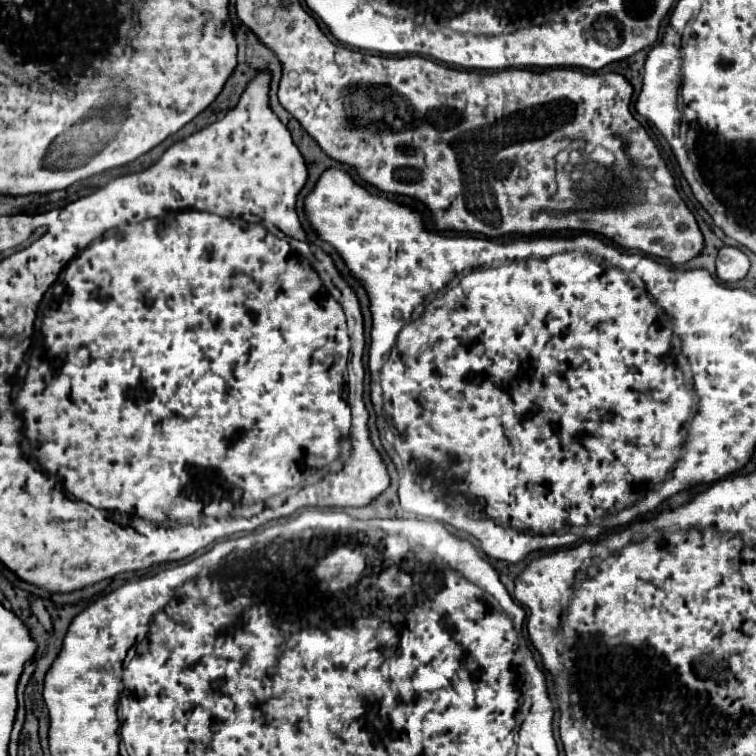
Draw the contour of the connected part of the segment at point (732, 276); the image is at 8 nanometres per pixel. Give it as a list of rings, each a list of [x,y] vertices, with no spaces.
[[[722,247],[718,251],[716,257],[716,271],[718,271],[718,279],[724,283],[734,283],[740,281],[746,273],[748,273],[748,257],[736,249],[736,247]]]

